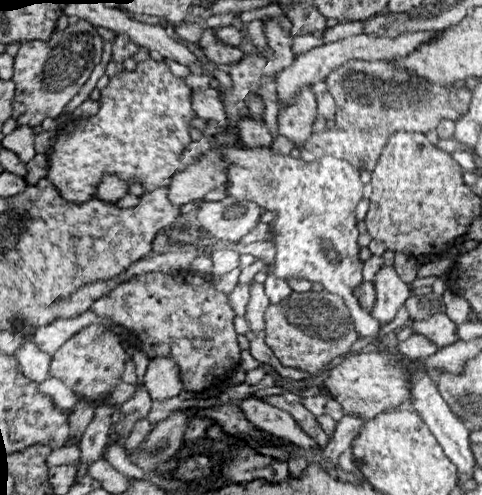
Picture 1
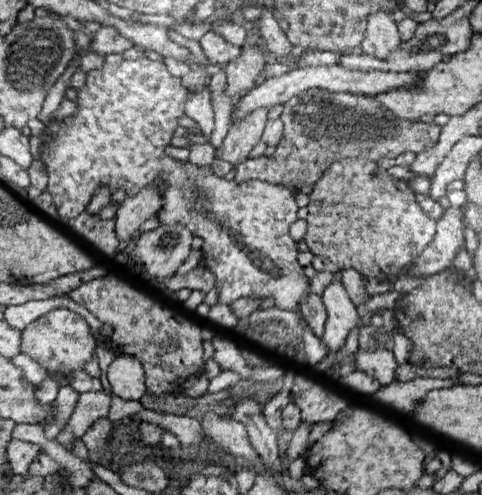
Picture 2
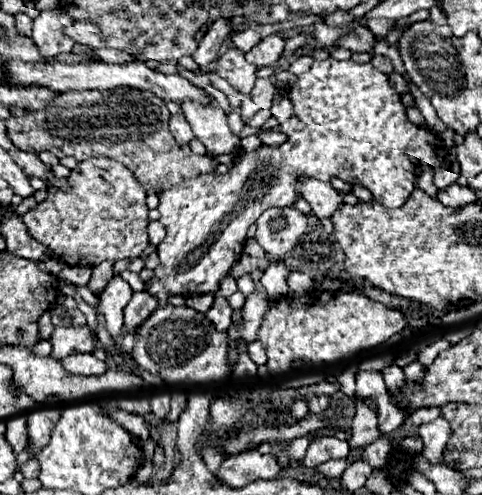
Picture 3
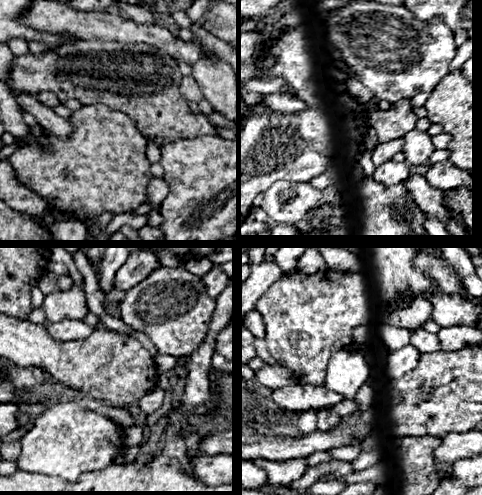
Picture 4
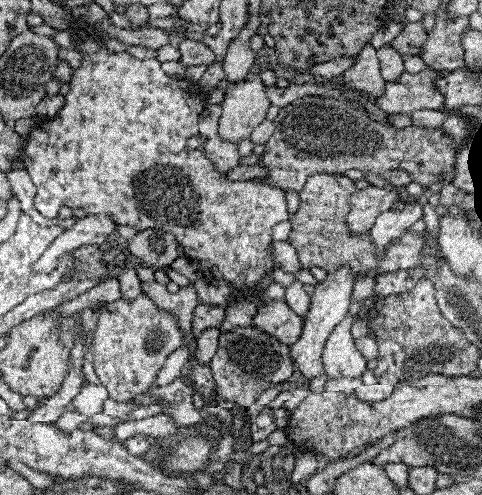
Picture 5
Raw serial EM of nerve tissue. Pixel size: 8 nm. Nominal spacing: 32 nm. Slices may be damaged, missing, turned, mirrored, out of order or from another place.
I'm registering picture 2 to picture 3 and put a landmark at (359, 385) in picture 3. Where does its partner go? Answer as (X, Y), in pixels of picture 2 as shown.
(103, 409)

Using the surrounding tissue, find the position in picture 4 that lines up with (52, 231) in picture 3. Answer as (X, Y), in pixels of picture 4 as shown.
(43, 177)

